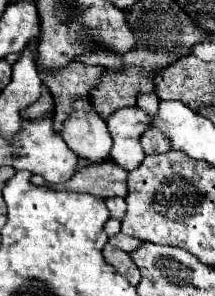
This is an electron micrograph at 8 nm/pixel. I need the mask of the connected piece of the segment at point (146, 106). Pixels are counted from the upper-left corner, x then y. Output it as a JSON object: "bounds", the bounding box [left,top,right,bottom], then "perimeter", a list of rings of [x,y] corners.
{"bounds":[137,93,159,117],"perimeter":[[[141,93],[137,97],[137,107],[143,109],[145,113],[149,113],[151,117],[157,115],[157,105],[159,105],[159,99],[153,93]]]}

